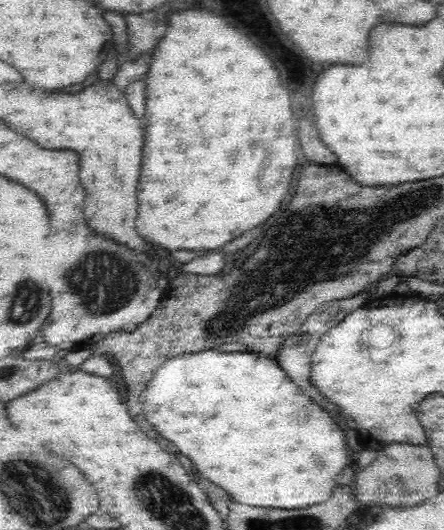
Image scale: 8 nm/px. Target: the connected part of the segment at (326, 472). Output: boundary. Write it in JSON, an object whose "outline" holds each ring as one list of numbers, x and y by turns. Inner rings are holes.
{"outline":[[217,351,183,353,164,361,153,372,152,378,147,382,143,393,139,396,139,401,151,427,159,435,163,435,167,441,171,441,185,457,189,457,203,477,207,477,215,485,223,487,231,495,233,503,281,510,301,509,309,507,309,505,323,503,323,501,327,501,327,497,331,497,331,493,335,489,337,475,341,473,343,467,347,467,349,457,347,457,347,449,345,449,345,435,339,429,339,425,317,403,313,403,313,399,305,397,299,391,299,387,295,387,289,379,290,377,285,375,283,368,276,360,257,357,255,353,217,353]]}

